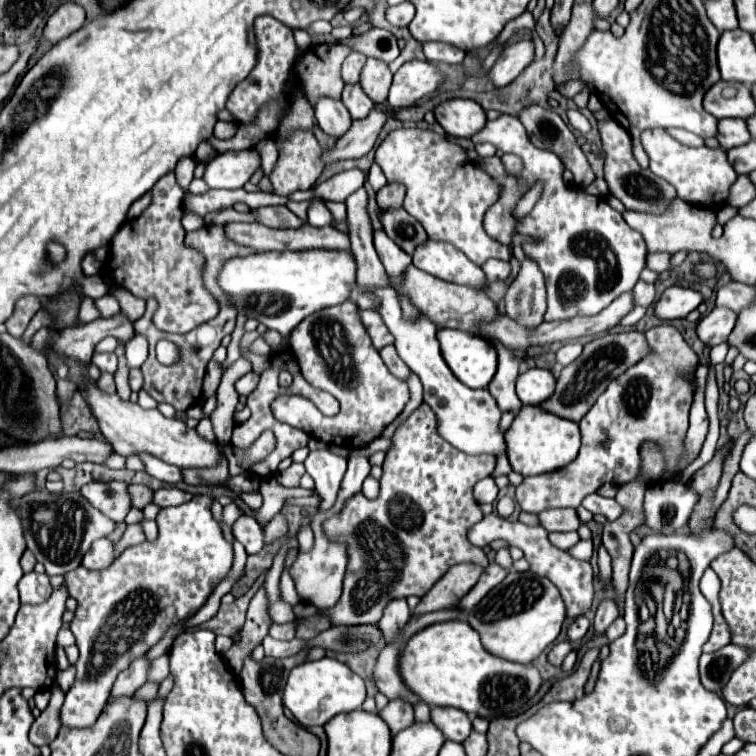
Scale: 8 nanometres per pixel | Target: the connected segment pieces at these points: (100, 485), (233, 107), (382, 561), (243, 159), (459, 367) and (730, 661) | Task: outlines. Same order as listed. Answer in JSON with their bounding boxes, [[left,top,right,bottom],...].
[[82,482,132,522],[226,16,298,124],[324,404,496,626],[204,148,260,188],[436,328,498,388],[700,644,750,692]]

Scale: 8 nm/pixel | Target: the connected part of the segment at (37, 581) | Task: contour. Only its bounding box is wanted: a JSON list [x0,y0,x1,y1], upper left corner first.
[20,572,52,604]

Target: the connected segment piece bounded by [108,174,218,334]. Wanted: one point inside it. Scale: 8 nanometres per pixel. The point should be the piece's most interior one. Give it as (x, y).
(149, 257)

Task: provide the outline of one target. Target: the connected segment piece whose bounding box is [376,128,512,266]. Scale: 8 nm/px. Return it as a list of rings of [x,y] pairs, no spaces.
[[[400,128],[392,130],[378,146],[376,164],[382,168],[388,182],[406,186],[404,210],[424,226],[428,238],[452,242],[478,266],[488,258],[506,262],[512,258],[510,248],[492,240],[482,226],[484,212],[500,198],[500,184],[476,168],[462,146],[432,130]]]

